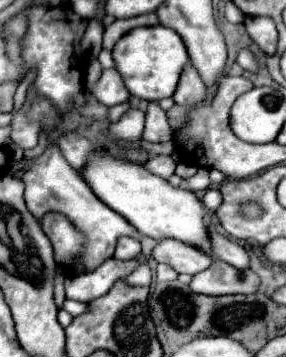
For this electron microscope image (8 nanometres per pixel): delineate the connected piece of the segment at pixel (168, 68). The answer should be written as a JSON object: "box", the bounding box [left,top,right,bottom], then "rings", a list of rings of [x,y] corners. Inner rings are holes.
{"box":[112,26,190,102],"rings":[[[146,26],[128,32],[118,40],[118,44],[112,50],[112,56],[116,60],[116,70],[122,74],[130,94],[150,102],[172,96],[178,88],[178,80],[184,66],[190,64],[188,50],[180,34],[166,26]]]}

